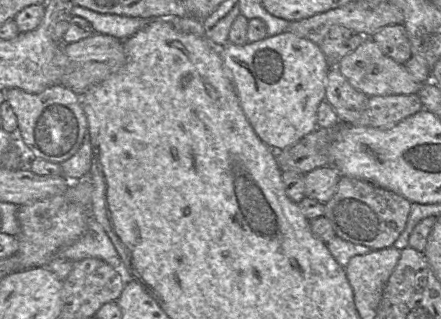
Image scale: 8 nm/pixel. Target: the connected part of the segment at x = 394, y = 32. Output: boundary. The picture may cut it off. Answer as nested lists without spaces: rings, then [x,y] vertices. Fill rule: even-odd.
[[[403,24],[385,26],[371,36],[380,50],[399,64],[405,64],[411,57],[411,47]]]

